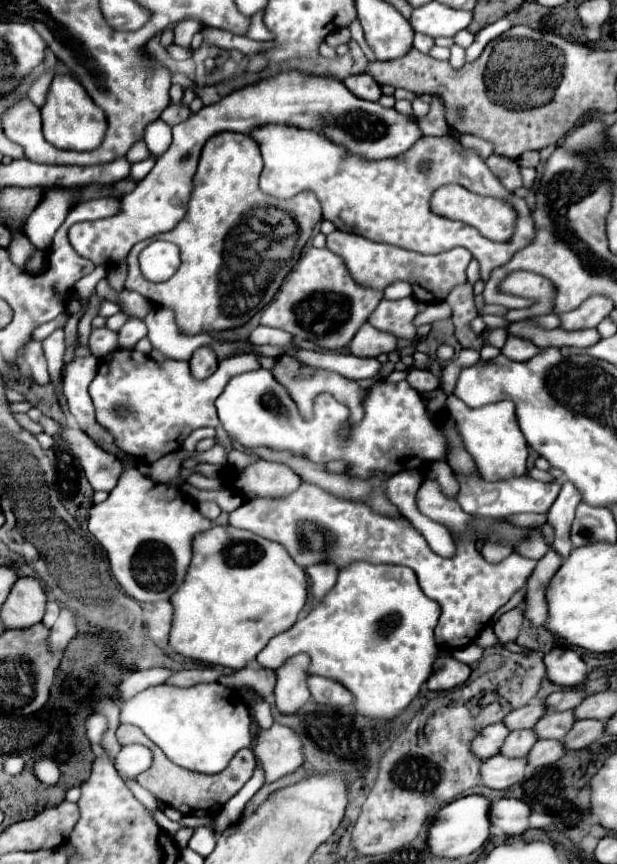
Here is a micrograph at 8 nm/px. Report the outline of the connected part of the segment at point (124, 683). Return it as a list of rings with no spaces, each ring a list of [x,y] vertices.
[[[156,667],[156,669],[146,669],[146,671],[134,671],[128,677],[124,677],[118,685],[118,693],[120,699],[128,699],[128,695],[132,693],[140,693],[146,687],[152,685],[162,685],[166,683],[166,679],[170,679],[176,671],[172,669],[164,669],[164,667]]]

